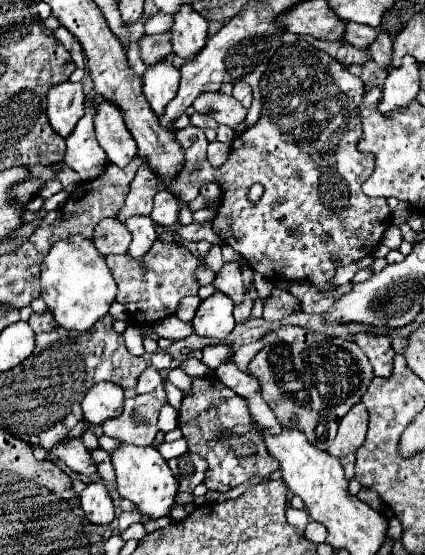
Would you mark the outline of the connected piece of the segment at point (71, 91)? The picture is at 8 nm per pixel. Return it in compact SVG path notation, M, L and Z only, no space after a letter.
M63 82L55 84L47 94L47 116L51 122L51 128L59 136L69 136L79 122L79 118L85 114L85 94L81 84Z

